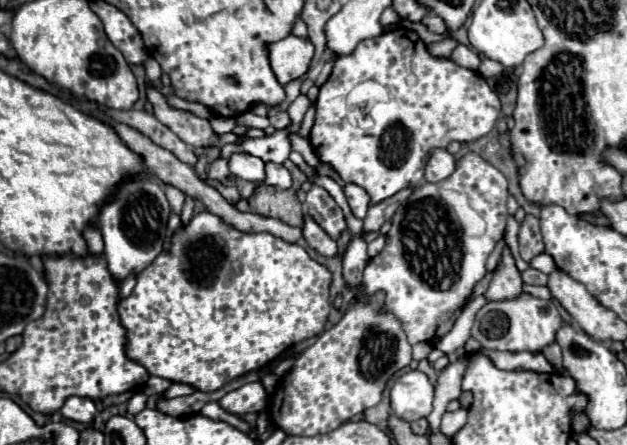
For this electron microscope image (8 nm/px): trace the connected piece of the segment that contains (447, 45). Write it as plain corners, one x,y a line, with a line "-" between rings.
450,37
450,39
440,41
440,43
430,43
430,45
426,45
426,49
428,49
428,53
434,55
434,57
450,57
450,53
452,53
452,49
454,49
456,45
458,45
458,43

